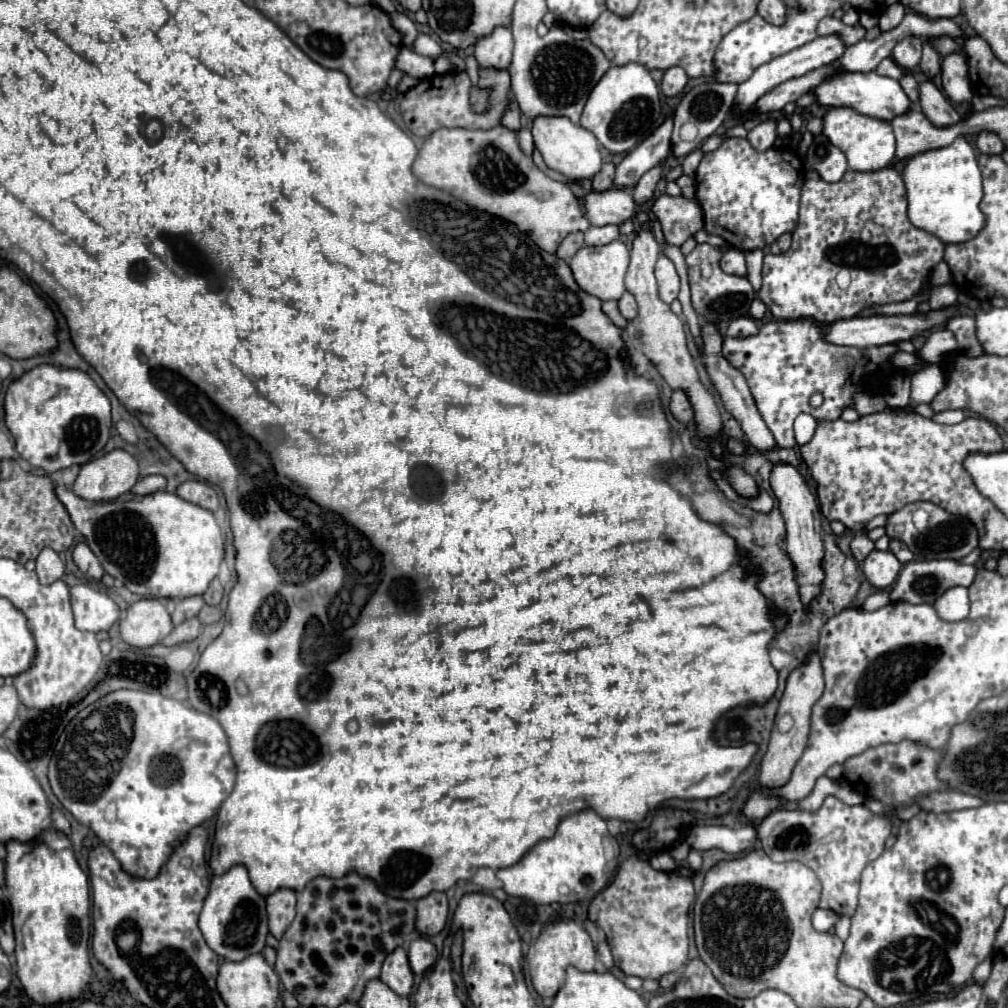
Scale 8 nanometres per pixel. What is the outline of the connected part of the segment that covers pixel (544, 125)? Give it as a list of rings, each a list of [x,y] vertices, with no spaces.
[[[538,115],[538,117],[532,119],[532,129],[530,131],[532,131],[532,137],[534,137],[536,149],[542,153],[544,163],[550,169],[554,169],[554,171],[558,171],[566,177],[572,177],[572,179],[588,179],[588,177],[596,175],[600,171],[602,159],[600,159],[598,141],[582,125],[574,125],[566,117]]]

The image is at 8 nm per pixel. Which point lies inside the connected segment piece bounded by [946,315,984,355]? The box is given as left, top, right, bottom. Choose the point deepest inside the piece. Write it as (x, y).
(962, 326)

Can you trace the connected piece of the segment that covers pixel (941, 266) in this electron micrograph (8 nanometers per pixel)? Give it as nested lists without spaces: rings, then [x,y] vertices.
[[[946,261],[938,263],[938,267],[934,267],[930,281],[932,281],[932,285],[946,285],[946,283],[950,283],[950,269],[946,267]]]

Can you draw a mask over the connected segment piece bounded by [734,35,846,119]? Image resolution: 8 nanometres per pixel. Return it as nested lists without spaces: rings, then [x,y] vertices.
[[[840,35],[816,37],[814,41],[810,41],[810,43],[802,45],[802,47],[798,47],[798,49],[794,49],[794,51],[790,51],[790,53],[786,53],[786,55],[782,55],[782,57],[770,61],[770,63],[764,63],[762,67],[758,67],[748,81],[738,85],[738,95],[736,95],[734,103],[738,103],[740,109],[748,111],[748,115],[744,119],[750,119],[750,117],[754,117],[752,109],[754,109],[754,103],[756,103],[758,97],[762,97],[764,93],[768,93],[770,89],[774,89],[776,85],[780,85],[780,83],[784,83],[788,79],[802,77],[802,75],[806,75],[806,73],[810,73],[810,71],[814,71],[818,67],[826,67],[826,65],[838,61],[844,55],[844,51],[846,51],[846,43],[842,41]]]

